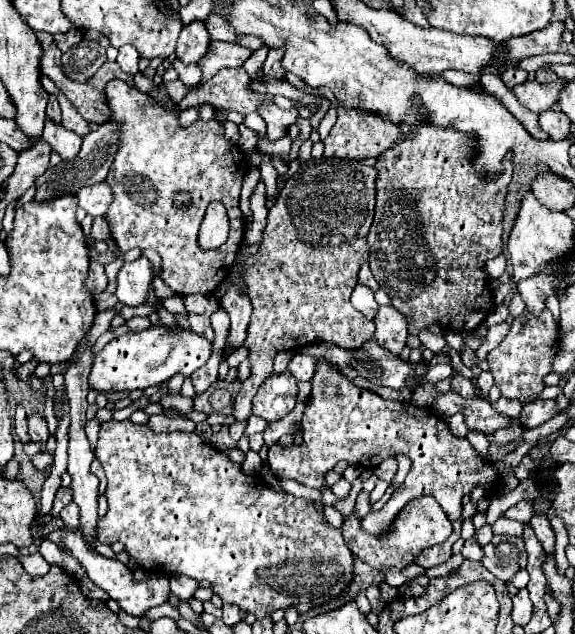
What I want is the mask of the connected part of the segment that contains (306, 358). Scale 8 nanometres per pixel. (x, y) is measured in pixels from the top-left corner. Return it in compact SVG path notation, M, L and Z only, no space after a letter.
M297 353L289 363L289 371L295 375L297 381L311 381L315 375L315 367L317 359L305 353Z

